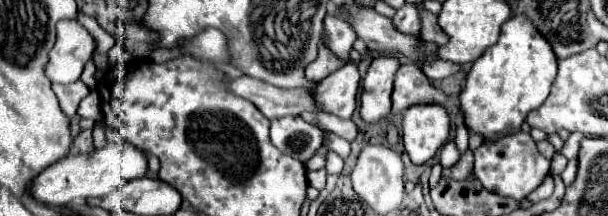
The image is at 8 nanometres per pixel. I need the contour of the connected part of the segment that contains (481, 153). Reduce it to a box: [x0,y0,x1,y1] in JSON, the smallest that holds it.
[473,132,551,200]

